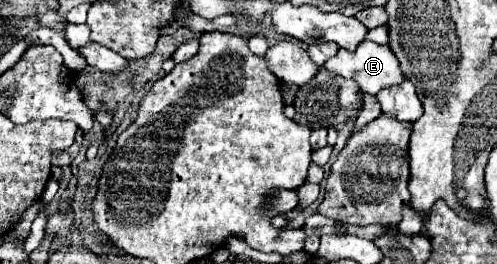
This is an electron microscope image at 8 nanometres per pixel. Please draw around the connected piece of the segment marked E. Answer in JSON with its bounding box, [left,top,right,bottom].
[325,41,405,95]

